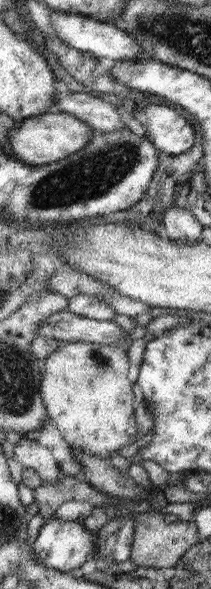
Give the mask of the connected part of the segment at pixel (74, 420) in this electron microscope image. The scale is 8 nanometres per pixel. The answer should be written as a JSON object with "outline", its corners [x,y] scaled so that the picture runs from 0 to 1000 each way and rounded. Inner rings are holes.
{"outline":[[[294,581],[280,593],[209,610],[194,677],[227,708],[275,725],[327,757],[502,783],[654,739],[635,710],[635,667],[607,645],[597,591],[474,587],[412,581]]]}

